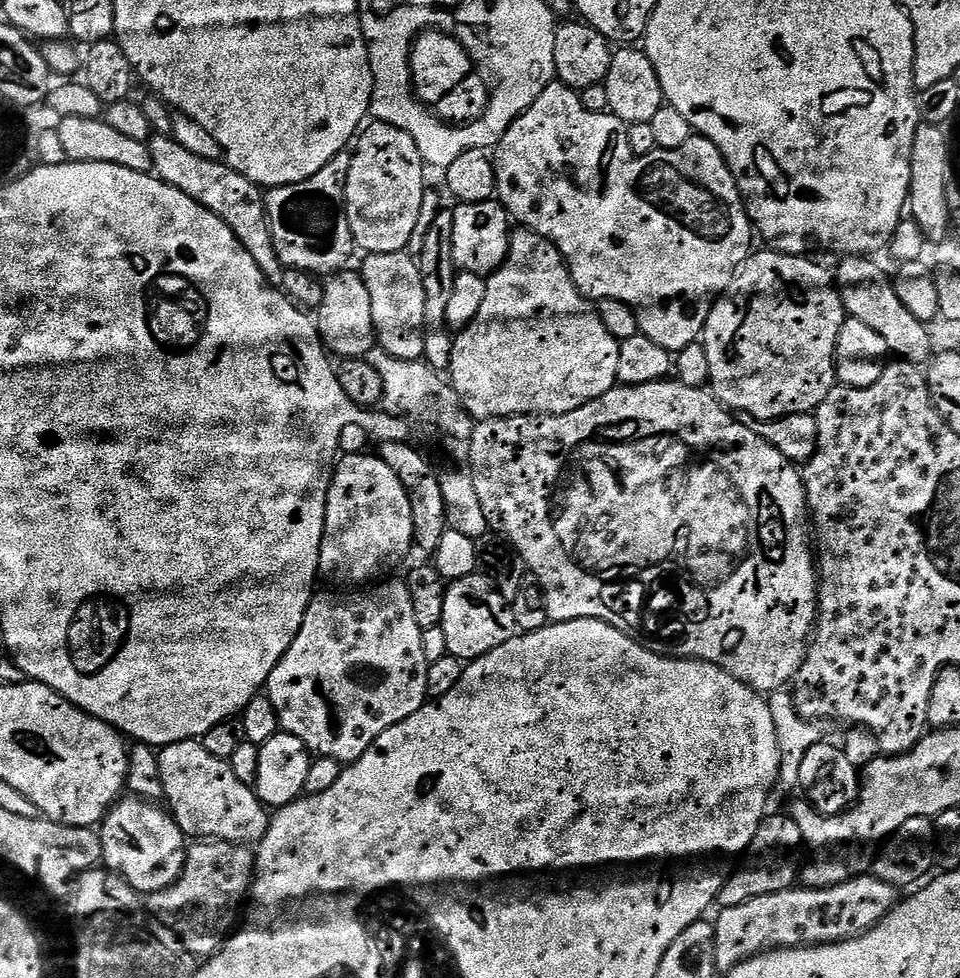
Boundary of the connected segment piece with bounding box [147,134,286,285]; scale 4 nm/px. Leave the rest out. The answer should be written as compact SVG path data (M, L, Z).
M153 135L147 146L155 175L170 186L174 186L174 190L182 190L186 198L194 198L194 202L198 202L211 215L222 218L222 222L230 226L232 238L242 242L250 258L258 262L258 270L262 270L268 283L279 285L286 275L286 269L274 250L274 238L270 234L264 205L265 193L260 185L238 174L238 170L231 168L223 159L197 158L195 154L190 154L190 150L178 146L172 135Z

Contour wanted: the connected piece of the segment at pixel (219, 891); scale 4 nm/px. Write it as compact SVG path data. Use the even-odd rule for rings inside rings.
M200 840L193 844L196 845L188 848L180 877L166 890L151 893L146 908L152 911L156 919L153 921L180 938L185 952L207 958L222 947L226 933L233 927L232 904L240 904L243 900L245 903L249 895L256 870L256 854L249 845L231 844L225 840Z

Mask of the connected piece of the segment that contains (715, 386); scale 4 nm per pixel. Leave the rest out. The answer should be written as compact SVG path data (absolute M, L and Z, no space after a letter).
M756 250L749 255L744 265L736 271L736 276L730 282L730 286L715 297L714 303L706 313L702 343L706 350L706 359L710 362L710 378L708 379L710 391L725 408L736 414L741 412L750 414L753 420L777 420L790 414L815 413L816 407L822 402L822 398L826 398L826 394L830 394L830 390L837 387L838 384L836 378L836 343L846 319L844 303L836 288L833 273L829 269L827 272L822 265L808 260L812 258L807 255L791 256L775 250L763 251Z

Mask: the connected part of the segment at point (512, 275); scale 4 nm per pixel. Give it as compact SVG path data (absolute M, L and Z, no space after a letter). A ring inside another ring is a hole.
M517 227L508 241L508 257L504 259L504 267L487 277L486 299L478 309L478 318L455 333L452 342L452 367L450 383L461 398L462 406L474 421L490 420L493 416L549 416L550 414L566 414L570 410L578 410L578 406L586 406L586 402L594 402L594 398L602 398L610 389L617 387L618 350L620 341L613 338L610 330L602 326L602 318L587 296L583 296L574 286L572 275L568 272L562 254L546 238L534 234L529 228Z

